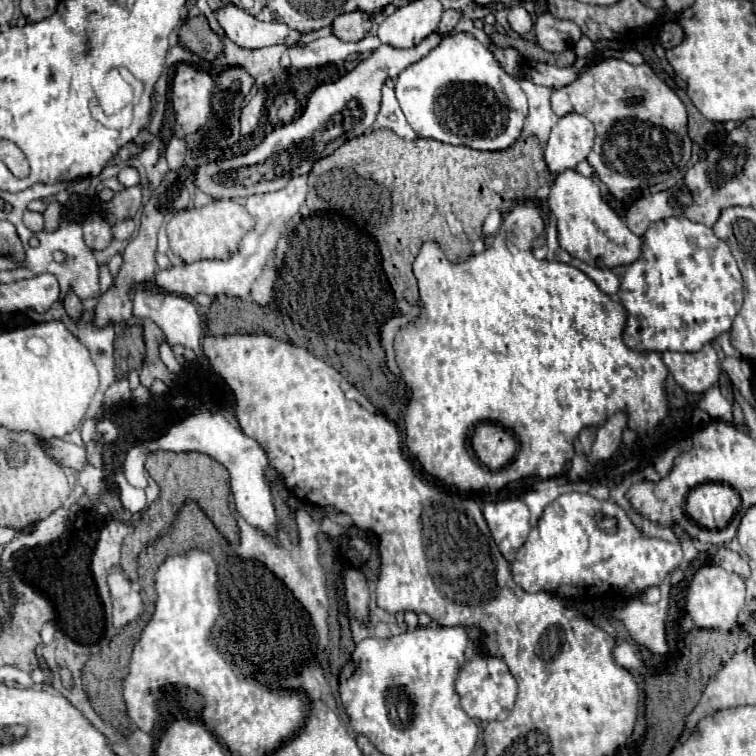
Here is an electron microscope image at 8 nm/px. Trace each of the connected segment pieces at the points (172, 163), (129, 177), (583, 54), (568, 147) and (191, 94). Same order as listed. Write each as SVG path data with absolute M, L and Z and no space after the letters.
M174 136L168 146L166 146L166 160L168 160L168 168L170 170L180 170L184 166L184 158L186 158L186 146L184 140Z
M122 166L118 180L120 180L122 186L128 188L128 186L136 186L140 182L140 176L138 176L138 170L134 166Z
M582 36L580 42L576 44L576 56L578 56L578 58L588 58L590 54L594 54L594 44L592 44L590 38Z
M580 114L562 116L550 134L544 148L544 160L550 172L564 172L576 168L578 162L586 160L594 144L594 124Z
M178 64L172 82L172 106L184 134L194 134L212 116L210 99L215 87L216 78L210 72Z

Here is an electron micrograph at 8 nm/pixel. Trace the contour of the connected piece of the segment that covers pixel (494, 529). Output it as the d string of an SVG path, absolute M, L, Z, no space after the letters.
M522 498L485 503L482 508L488 528L502 556L512 562L530 532L530 512Z

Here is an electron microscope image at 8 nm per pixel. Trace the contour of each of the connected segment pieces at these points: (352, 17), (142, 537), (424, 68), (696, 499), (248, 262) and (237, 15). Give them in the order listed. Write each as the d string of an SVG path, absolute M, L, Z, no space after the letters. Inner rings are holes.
M364 12L340 14L340 18L332 22L332 34L346 42L358 42L366 38L370 28L372 28L372 18Z
M154 452L146 460L146 470L160 486L160 500L142 514L142 520L136 528L136 560L144 546L152 544L156 536L162 536L168 532L178 510L188 498L198 502L198 506L206 512L206 516L212 520L212 524L230 544L240 542L240 530L238 530L236 518L230 512L230 504L228 504L230 502L230 474L220 462L212 460L206 454L198 454L198 452L180 452L180 454Z
M472 34L446 36L422 60L396 78L400 108L420 138L434 138L474 150L506 150L522 132L528 116L526 94Z
M708 482L688 494L686 512L704 528L724 528L740 503L739 494L730 486Z
M298 176L298 178L292 178L288 182L288 186L284 186L278 192L246 198L246 208L254 216L256 224L254 224L254 230L250 230L240 240L240 250L236 250L236 254L232 254L232 258L228 258L228 260L200 260L200 262L180 264L180 266L174 266L168 270L160 270L154 276L156 284L168 292L184 294L190 298L194 298L200 292L208 294L208 296L226 294L226 296L236 296L236 298L248 298L250 286L262 274L266 262L276 252L278 240L282 234L285 232L290 237L296 226L302 222L299 210L306 200L306 194L308 194L306 176ZM276 204L278 204L278 216L276 216Z
M224 4L214 10L218 24L224 28L226 36L240 48L264 48L272 44L296 44L300 38L298 30L284 26L282 22L260 22L254 16L246 14L234 4Z

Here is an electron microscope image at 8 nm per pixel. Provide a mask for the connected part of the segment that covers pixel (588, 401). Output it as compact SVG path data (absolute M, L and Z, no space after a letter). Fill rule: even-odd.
M516 204L504 216L492 248L486 248L482 254L472 256L466 262L452 264L436 242L426 242L414 260L414 276L418 280L422 304L420 318L414 324L408 324L408 316L400 314L390 318L382 328L382 346L386 350L388 368L396 376L400 376L402 370L402 378L412 390L412 402L404 416L408 452L428 474L446 484L454 484L464 492L482 488L496 492L508 482L528 476L538 476L542 480L554 478L562 474L574 456L572 444L582 428L600 428L610 416L624 412L628 416L626 428L644 436L654 432L670 410L664 388L668 368L660 354L632 350L624 344L624 306L600 292L584 272L569 264L536 260L532 256L530 244L542 234L542 230L544 220L540 208L534 204ZM480 422L500 424L520 442L516 458L496 472L480 464L468 450L468 438Z

